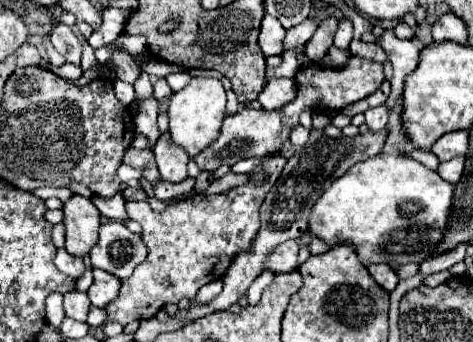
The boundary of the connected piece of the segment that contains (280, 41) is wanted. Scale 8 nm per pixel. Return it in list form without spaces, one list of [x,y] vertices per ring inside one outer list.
[[[264,16],[262,20],[262,28],[260,28],[260,38],[258,44],[264,52],[264,56],[272,56],[272,54],[282,54],[284,52],[284,26],[272,18],[272,16]]]

